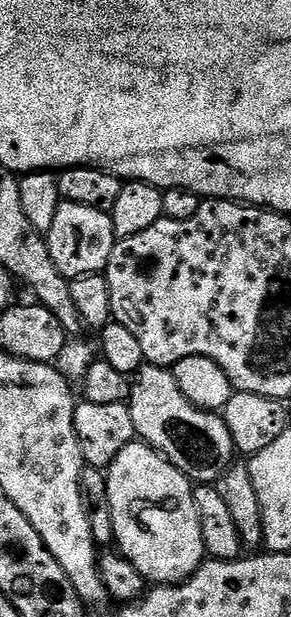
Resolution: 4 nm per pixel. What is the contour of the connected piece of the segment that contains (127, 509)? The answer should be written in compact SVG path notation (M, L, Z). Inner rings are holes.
M134 442L119 450L119 458L109 465L105 481L111 522L115 526L113 539L120 555L125 556L153 586L179 584L194 576L198 566L205 563L207 553L203 546L203 526L199 526L199 510L193 497L193 481L188 480L166 456L159 455L144 442Z

